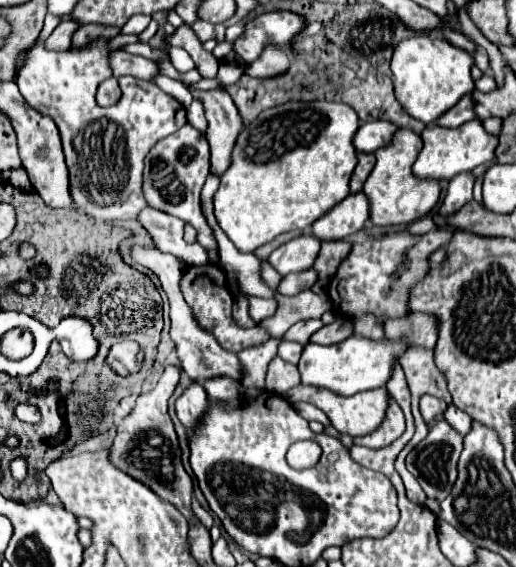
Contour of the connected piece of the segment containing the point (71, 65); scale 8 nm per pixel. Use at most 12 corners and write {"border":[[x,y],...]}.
{"border":[[106,39],[38,43],[18,75],[54,119],[78,213],[136,219],[148,151],[188,123],[150,81],[112,77]]}

